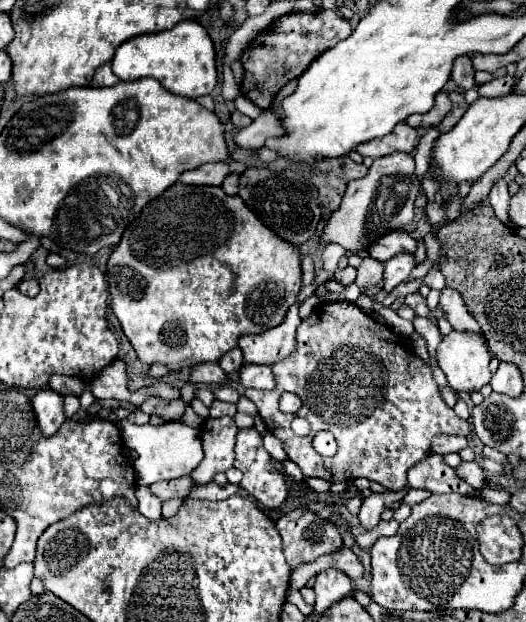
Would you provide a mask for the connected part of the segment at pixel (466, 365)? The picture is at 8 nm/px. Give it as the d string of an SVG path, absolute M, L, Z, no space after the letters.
M451 330L447 336L443 336L441 344L437 346L437 356L439 356L437 364L443 370L443 374L447 376L447 382L455 392L481 390L491 380L491 372L489 372L491 354L489 354L485 340L479 334Z

